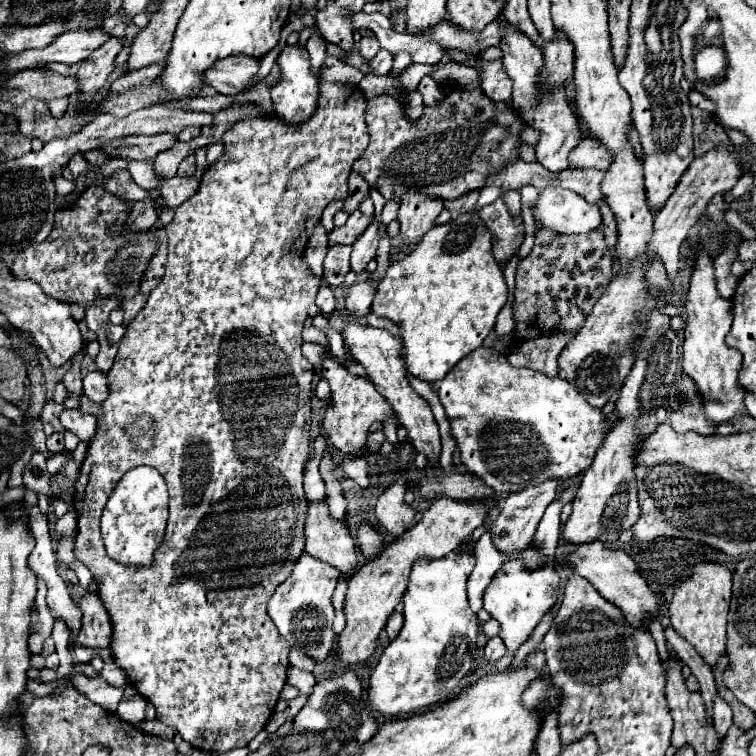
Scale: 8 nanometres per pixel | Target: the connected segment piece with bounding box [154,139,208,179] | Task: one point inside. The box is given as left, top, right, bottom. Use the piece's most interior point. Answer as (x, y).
(166, 164)

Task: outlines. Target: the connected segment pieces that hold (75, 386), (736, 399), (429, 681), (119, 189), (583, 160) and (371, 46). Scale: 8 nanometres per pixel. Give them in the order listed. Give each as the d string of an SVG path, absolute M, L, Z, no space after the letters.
M82 347L82 353L78 353L76 357L72 357L72 367L68 369L68 373L64 375L64 385L68 389L68 399L64 401L66 409L74 409L78 407L78 397L82 395L82 377L80 377L80 363L84 359L86 351Z
M700 251L696 259L696 267L690 281L690 291L686 297L686 327L684 327L684 345L682 345L682 369L696 383L702 403L704 415L708 421L722 425L734 419L738 411L744 411L746 393L738 385L738 374L742 367L742 355L736 349L730 349L724 343L726 333L732 325L732 303L720 297L714 281L712 259L706 251Z
M460 547L442 559L420 559L414 563L402 599L402 631L388 643L370 675L368 705L380 711L380 715L402 717L422 713L446 701L468 673L472 663L470 651L478 645L478 617L466 599L466 581L472 567L472 549L462 553Z
M127 170L120 171L108 179L102 179L104 189L114 195L125 198L127 201L148 201L150 194L136 185Z
M582 137L582 141L576 145L576 149L572 149L568 157L572 169L588 169L588 167L606 169L612 161L608 151L592 137Z
M362 39L360 43L358 43L358 53L360 53L360 57L364 59L364 61L370 61L378 51L380 51L380 43L376 41L376 39Z

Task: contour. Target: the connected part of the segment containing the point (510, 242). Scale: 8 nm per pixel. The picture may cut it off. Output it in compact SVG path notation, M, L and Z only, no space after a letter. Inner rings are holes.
M496 199L494 203L486 205L480 211L480 217L486 223L486 227L494 233L496 259L500 263L506 263L514 255L514 251L522 245L524 239L522 219L512 219L502 199Z

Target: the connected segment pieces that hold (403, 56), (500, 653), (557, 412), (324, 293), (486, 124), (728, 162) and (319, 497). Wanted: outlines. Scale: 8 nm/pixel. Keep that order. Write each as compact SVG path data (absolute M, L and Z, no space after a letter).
M398 53L396 57L394 57L394 67L392 67L392 71L390 71L390 77L396 77L404 67L408 67L412 63L412 59L410 59L410 55L408 53Z
M492 637L488 639L488 643L484 645L484 657L488 663L496 663L504 657L506 649L504 649L504 643L500 641L500 637Z
M480 347L464 357L446 375L442 385L432 385L450 421L450 433L460 449L466 469L480 477L490 489L500 493L516 493L538 485L550 477L570 479L586 471L596 449L608 431L606 417L598 407L592 407L584 397L562 377L546 377L534 369L516 369L506 361L506 355L496 349Z
M320 279L320 289L318 289L318 295L316 295L316 305L320 309L320 313L324 317L328 317L334 309L336 309L336 301L334 301L334 291L326 285L324 279Z
M446 87L446 97L436 107L424 107L420 119L408 119L404 105L392 95L368 101L366 125L370 143L354 161L354 171L382 193L386 201L402 201L404 193L424 193L442 201L484 187L492 173L520 159L520 133L528 123L510 103L482 101L482 91Z
M712 149L702 157L696 157L690 167L684 171L680 183L676 185L676 191L672 193L672 197L666 201L666 205L656 213L654 219L654 235L650 239L650 253L656 253L662 261L664 267L668 271L668 275L674 279L678 269L680 269L680 243L684 241L684 237L690 233L690 229L698 223L698 219L704 215L704 209L708 207L708 201L716 195L716 193L726 193L730 191L736 181L740 179L740 167L738 167L738 159L728 153L728 149Z
M310 459L304 469L304 489L310 503L324 503L326 501L326 485L318 471L318 459Z

